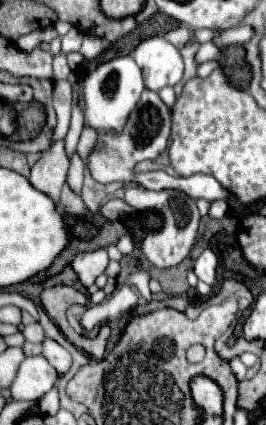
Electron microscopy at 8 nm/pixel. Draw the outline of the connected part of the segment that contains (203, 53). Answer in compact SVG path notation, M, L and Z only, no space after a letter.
M203 43L203 45L199 47L197 55L195 55L195 63L201 65L201 63L205 63L205 61L213 61L215 57L219 57L219 53L221 53L221 49L217 49L213 43Z

